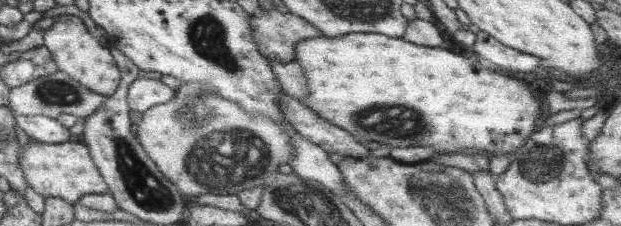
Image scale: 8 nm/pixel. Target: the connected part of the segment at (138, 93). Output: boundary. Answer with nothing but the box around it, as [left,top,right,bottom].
[127,77,175,113]

